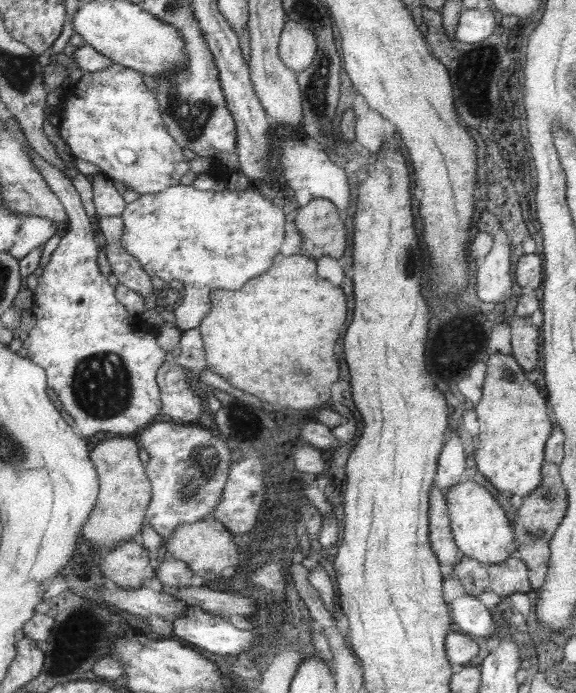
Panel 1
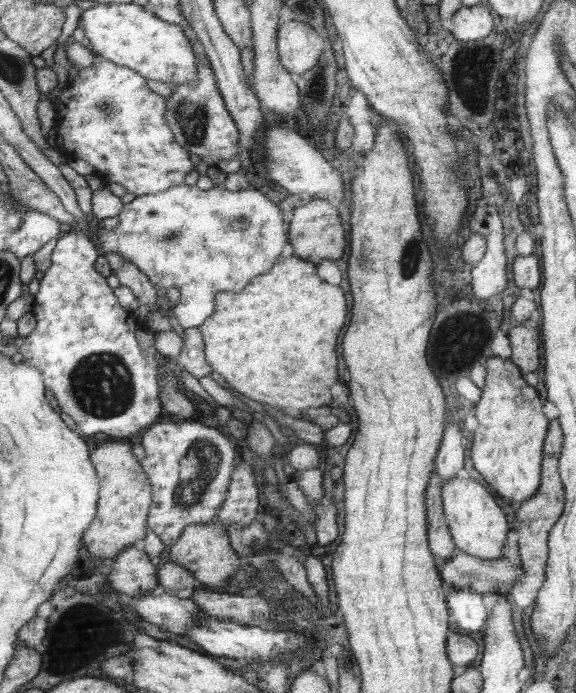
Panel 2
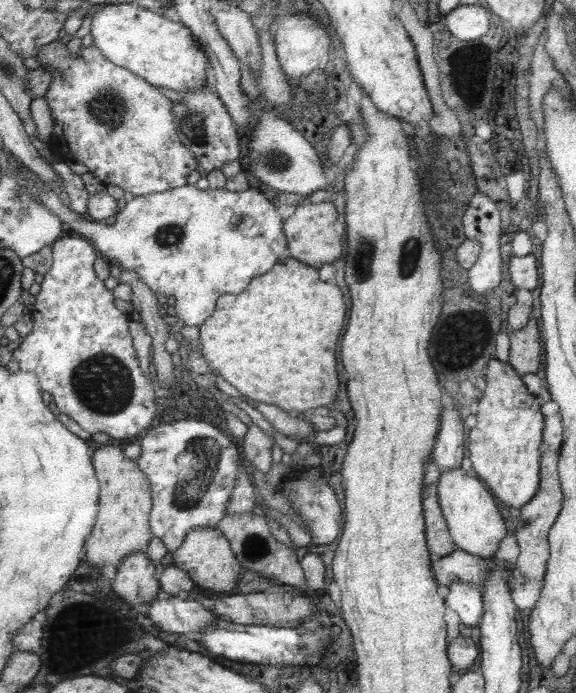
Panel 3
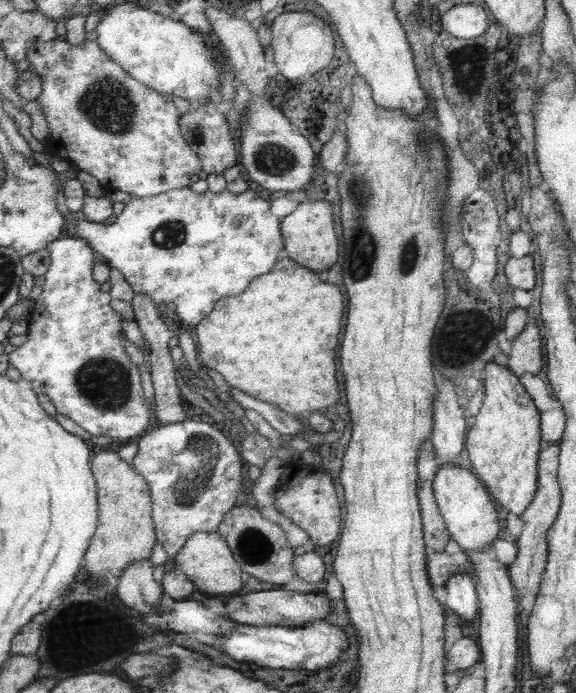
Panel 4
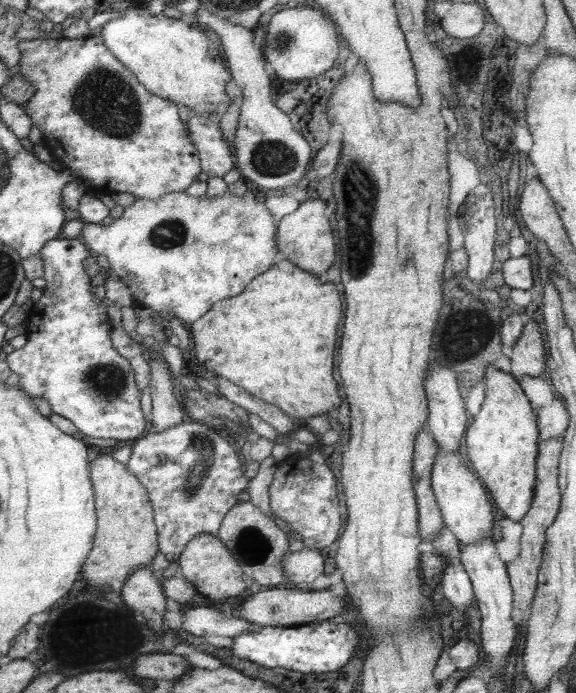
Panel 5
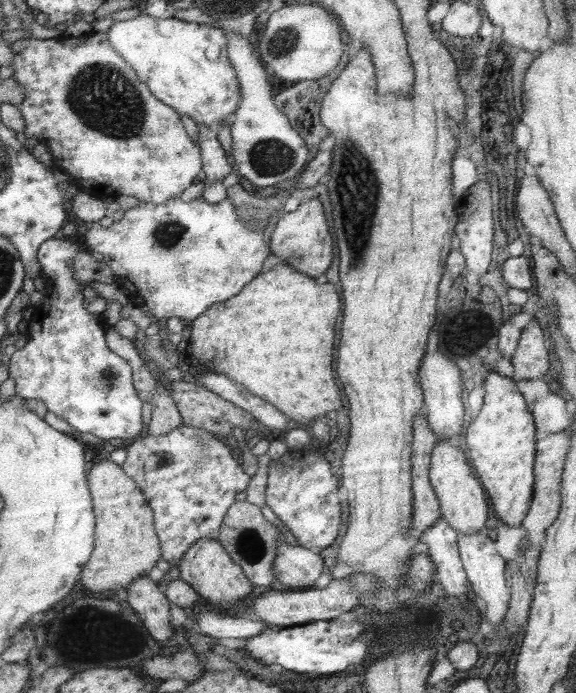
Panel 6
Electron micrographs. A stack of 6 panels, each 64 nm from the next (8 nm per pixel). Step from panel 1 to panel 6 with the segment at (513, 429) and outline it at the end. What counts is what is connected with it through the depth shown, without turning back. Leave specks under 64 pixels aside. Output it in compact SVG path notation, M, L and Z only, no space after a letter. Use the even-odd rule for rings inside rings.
M491 372L485 386L485 406L481 414L469 424L467 430L467 446L469 456L473 460L475 472L479 472L479 480L487 490L495 512L501 516L505 524L523 526L527 520L533 500L535 500L535 462L537 462L537 422L531 410L531 402L527 402L525 394L519 390L517 380L503 378L499 372Z

